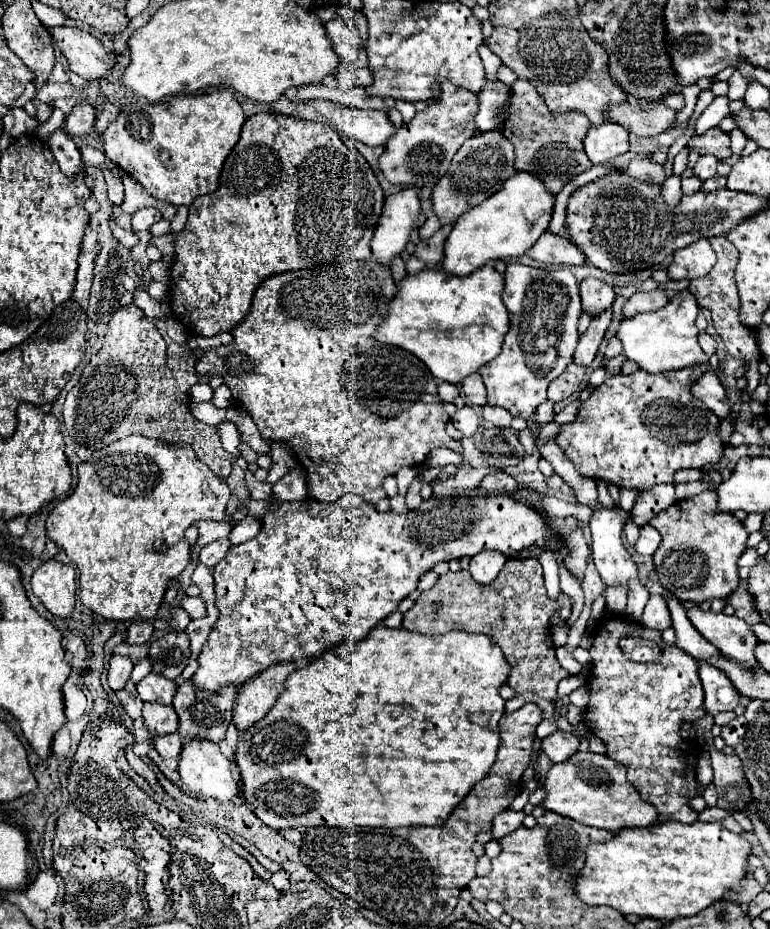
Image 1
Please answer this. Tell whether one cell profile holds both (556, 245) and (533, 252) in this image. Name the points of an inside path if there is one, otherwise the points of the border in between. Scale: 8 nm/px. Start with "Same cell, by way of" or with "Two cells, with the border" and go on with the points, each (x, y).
Same cell, by way of (544, 246)

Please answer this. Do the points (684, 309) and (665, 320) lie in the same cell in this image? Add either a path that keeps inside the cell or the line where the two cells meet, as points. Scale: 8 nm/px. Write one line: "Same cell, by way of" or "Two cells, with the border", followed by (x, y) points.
Same cell, by way of (672, 318)

